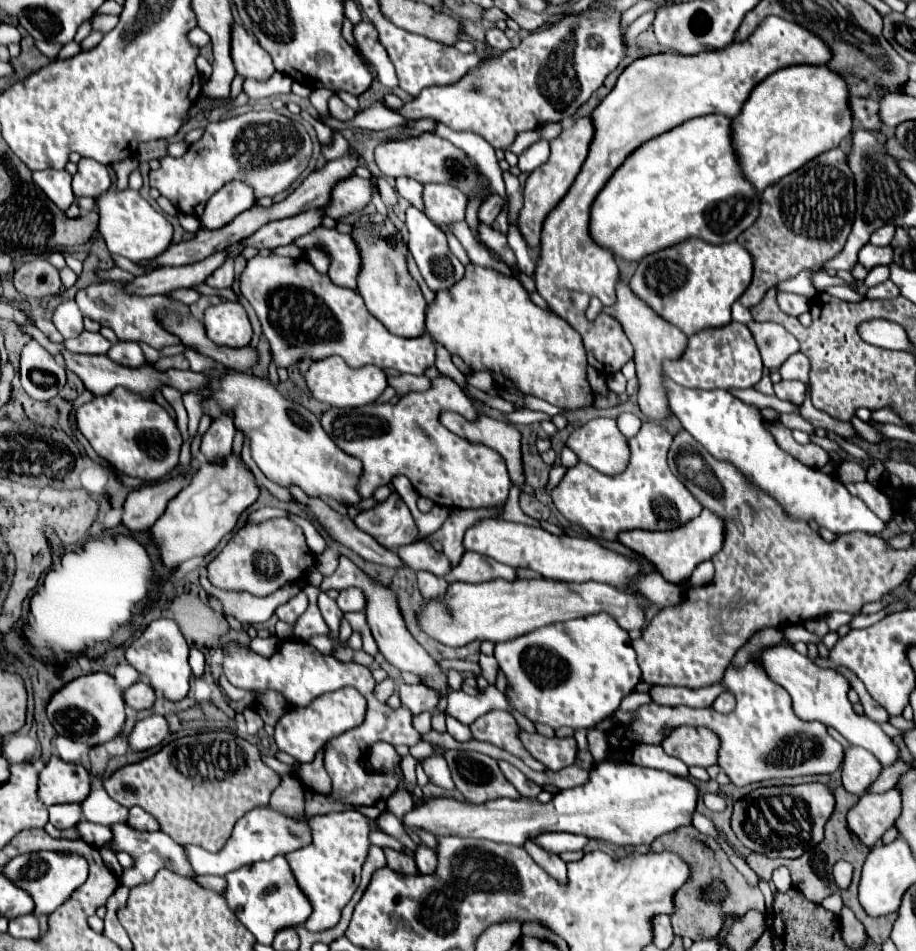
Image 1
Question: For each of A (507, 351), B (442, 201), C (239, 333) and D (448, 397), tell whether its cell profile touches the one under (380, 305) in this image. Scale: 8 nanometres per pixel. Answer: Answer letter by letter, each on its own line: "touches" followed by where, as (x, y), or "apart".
A: touches (424, 317)
B: apart
C: apart
D: apart

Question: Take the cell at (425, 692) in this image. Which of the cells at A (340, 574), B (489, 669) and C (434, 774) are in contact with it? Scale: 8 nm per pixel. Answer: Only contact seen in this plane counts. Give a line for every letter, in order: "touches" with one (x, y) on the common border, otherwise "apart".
A: touches (433, 688)
B: apart
C: apart

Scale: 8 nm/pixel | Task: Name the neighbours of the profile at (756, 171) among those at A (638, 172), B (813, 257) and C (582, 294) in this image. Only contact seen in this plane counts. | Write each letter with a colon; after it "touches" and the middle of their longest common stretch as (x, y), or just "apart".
A: touches (737, 161)
B: touches (799, 167)
C: touches (769, 75)

